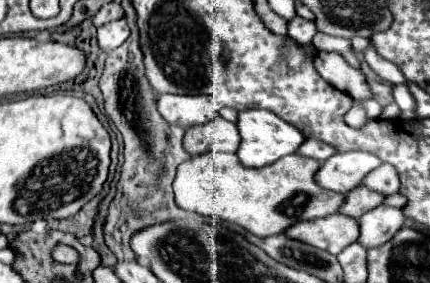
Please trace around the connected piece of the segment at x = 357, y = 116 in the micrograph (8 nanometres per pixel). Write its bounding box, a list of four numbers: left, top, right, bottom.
[348,101,368,127]

